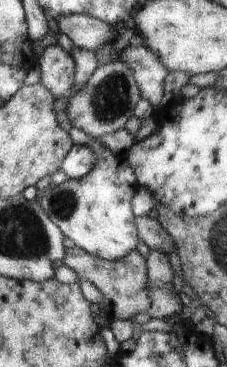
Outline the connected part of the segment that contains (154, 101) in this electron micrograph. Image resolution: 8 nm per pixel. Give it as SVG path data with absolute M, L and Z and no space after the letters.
M145 44L142 47L128 46L119 54L119 60L125 61L134 70L142 99L149 101L154 110L160 108L163 85L169 73L161 57Z

